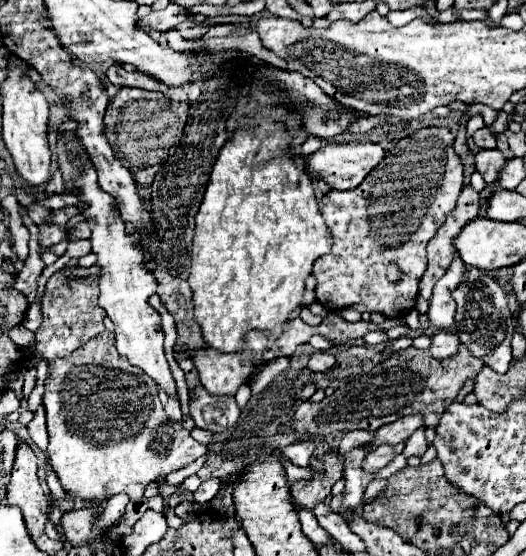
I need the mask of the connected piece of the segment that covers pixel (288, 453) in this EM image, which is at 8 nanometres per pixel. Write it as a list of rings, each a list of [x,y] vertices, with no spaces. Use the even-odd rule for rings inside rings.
[[[302,438],[302,440],[296,440],[294,444],[286,446],[280,456],[284,456],[286,460],[290,460],[294,466],[310,466],[310,458],[312,458],[312,452],[314,452],[314,444],[310,438]]]

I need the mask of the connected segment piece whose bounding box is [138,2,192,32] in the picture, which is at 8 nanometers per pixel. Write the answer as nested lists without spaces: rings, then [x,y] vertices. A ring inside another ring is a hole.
[[[170,2],[164,10],[156,10],[156,12],[148,14],[146,18],[140,18],[138,24],[142,24],[142,28],[152,26],[152,28],[164,32],[164,30],[172,30],[172,28],[176,28],[180,22],[184,22],[184,20],[190,18],[190,16],[192,16],[192,14],[190,14],[188,8],[182,8],[180,4]]]

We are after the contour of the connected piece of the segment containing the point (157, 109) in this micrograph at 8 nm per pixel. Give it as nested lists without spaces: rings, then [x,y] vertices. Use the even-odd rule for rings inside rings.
[[[120,88],[110,100],[104,116],[106,136],[118,160],[130,168],[140,186],[150,186],[160,162],[178,146],[188,118],[188,102],[170,102],[162,92],[148,92],[138,88]]]

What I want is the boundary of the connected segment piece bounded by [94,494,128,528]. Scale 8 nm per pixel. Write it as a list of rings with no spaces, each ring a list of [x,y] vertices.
[[[112,496],[106,504],[104,511],[96,520],[94,520],[94,528],[108,528],[110,524],[114,524],[124,513],[126,504],[128,504],[128,496]]]

